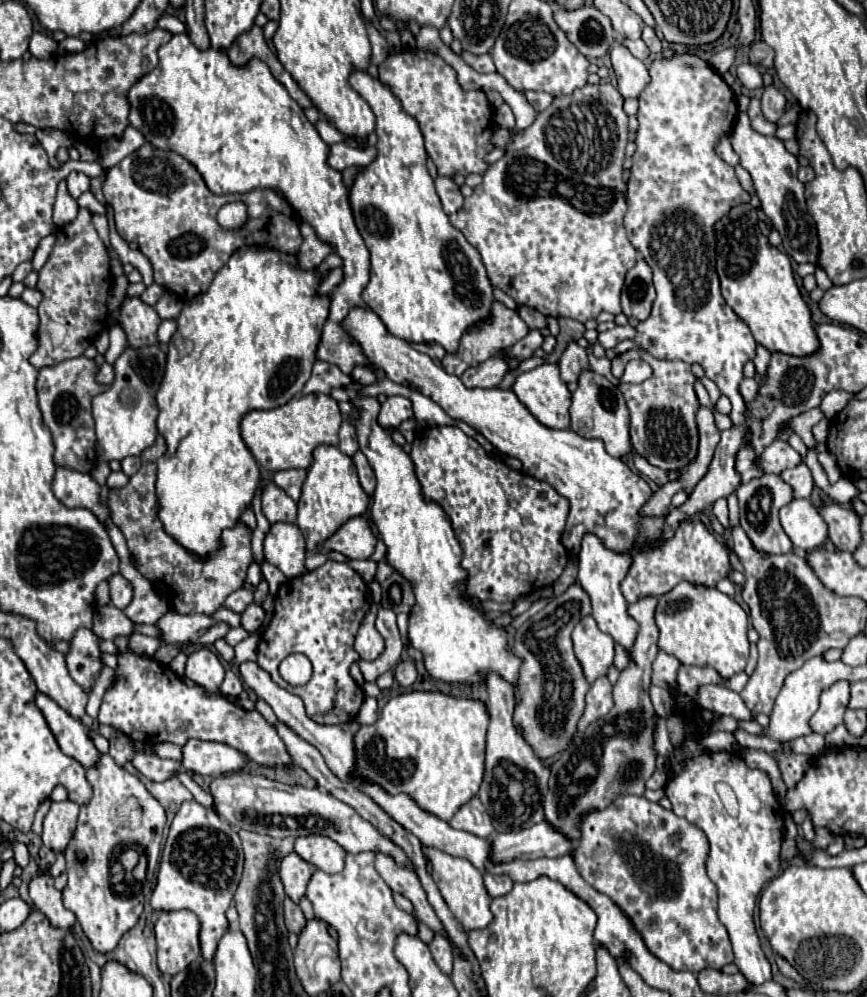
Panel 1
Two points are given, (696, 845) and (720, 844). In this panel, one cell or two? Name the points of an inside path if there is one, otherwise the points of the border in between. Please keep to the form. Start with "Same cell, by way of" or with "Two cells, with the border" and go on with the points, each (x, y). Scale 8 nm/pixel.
Two cells, with the border (673, 810), (677, 817), (687, 819), (687, 821), (690, 821), (705, 832), (710, 845), (706, 870), (709, 879), (717, 886), (718, 899)

